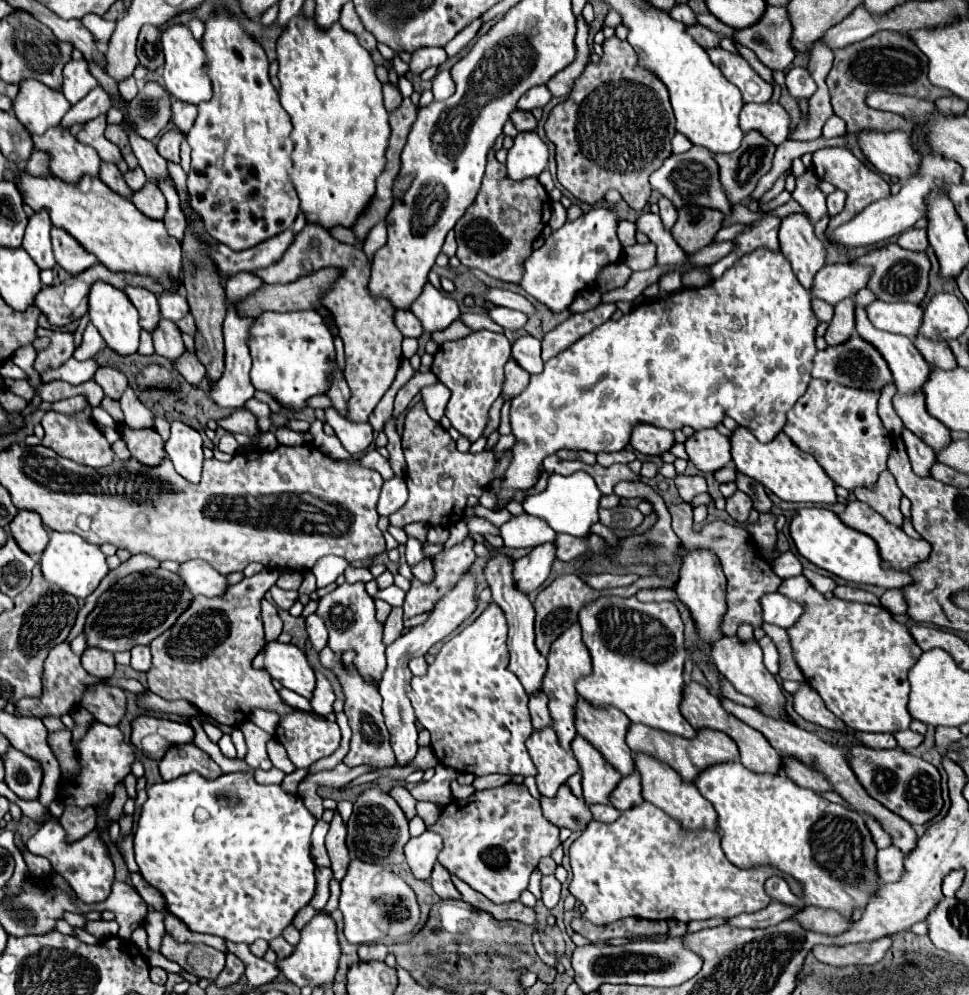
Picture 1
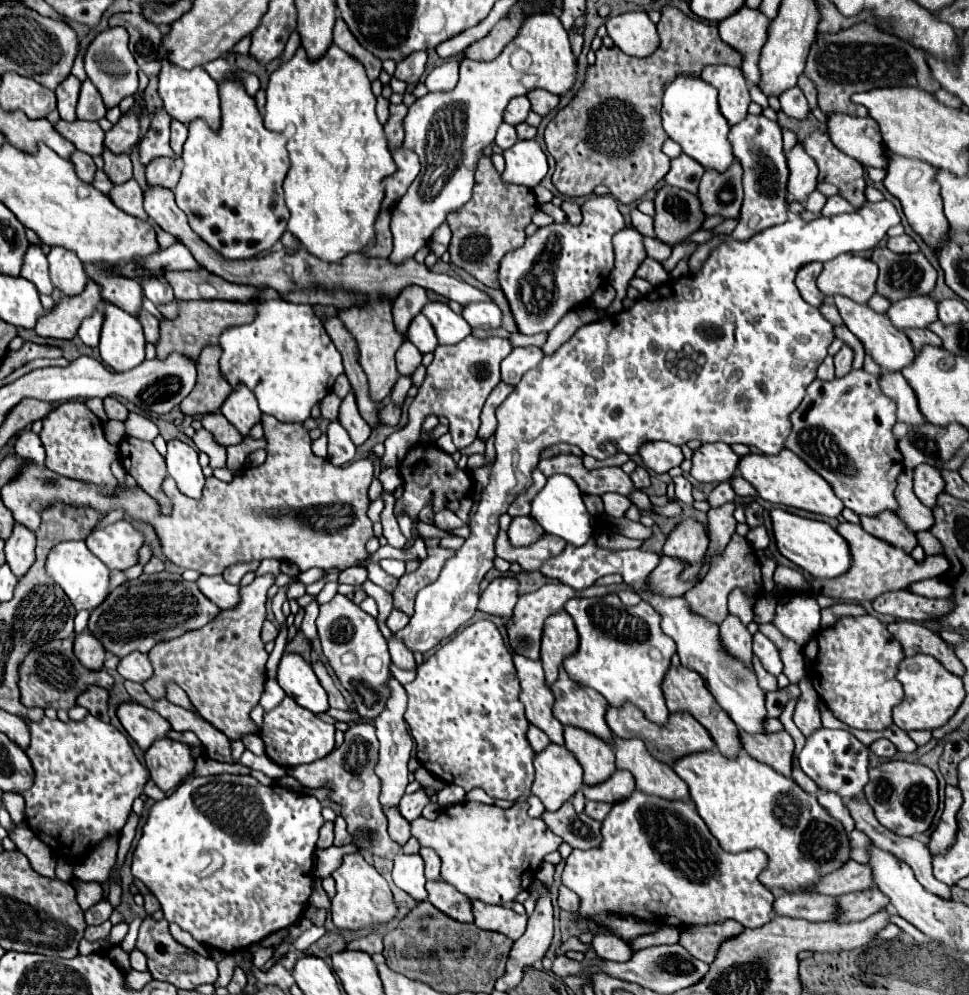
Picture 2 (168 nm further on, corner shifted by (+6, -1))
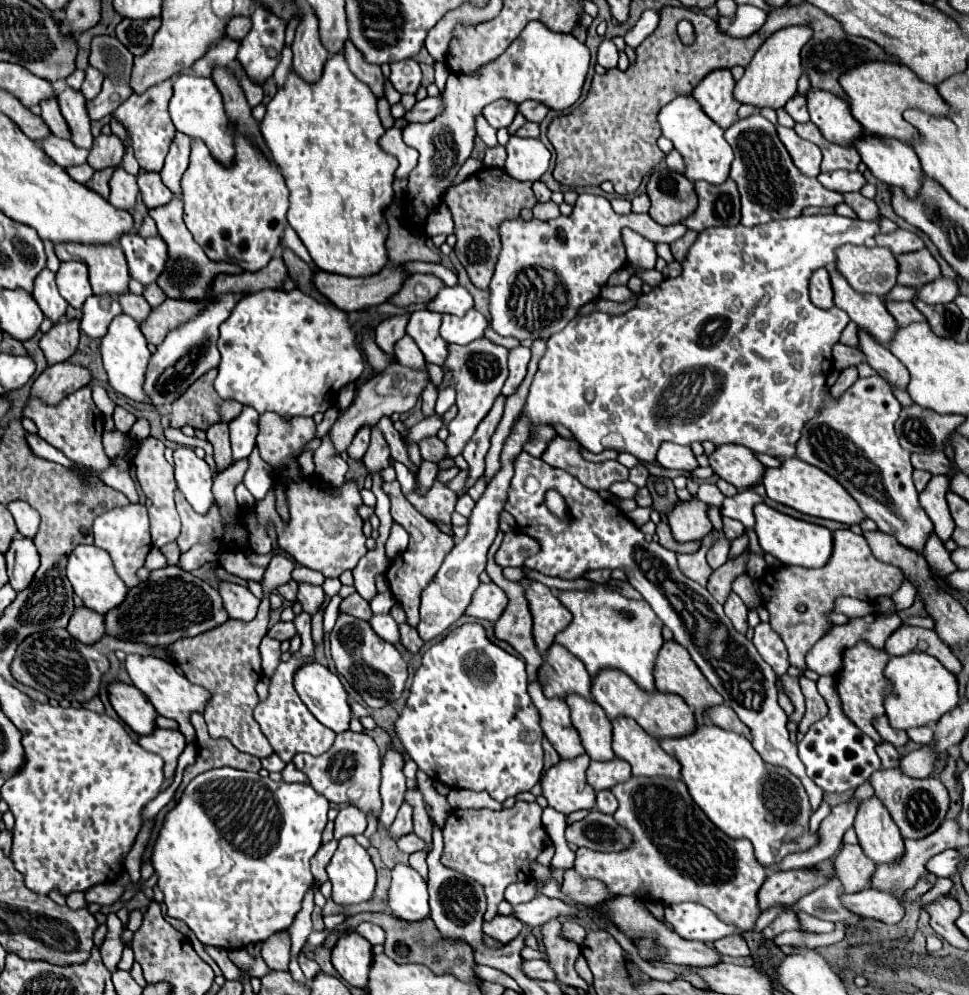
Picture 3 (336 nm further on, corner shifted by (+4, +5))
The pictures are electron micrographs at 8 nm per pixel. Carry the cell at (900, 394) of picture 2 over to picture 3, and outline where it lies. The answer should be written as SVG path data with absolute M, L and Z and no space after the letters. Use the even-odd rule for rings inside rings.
M858 328L858 348L862 350L866 362L880 374L884 376L884 380L888 380L890 384L898 386L898 388L906 388L908 386L908 370L904 368L904 364L900 364L900 360L896 360L896 356L882 344L878 344L868 332Z

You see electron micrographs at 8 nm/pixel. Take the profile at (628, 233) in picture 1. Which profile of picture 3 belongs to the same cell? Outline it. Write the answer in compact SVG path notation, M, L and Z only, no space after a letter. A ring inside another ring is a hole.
M624 230L622 232L622 240L624 240L624 248L628 254L628 264L634 268L654 268L656 264L656 250L654 250L654 242L646 240L644 236L632 232L632 230Z

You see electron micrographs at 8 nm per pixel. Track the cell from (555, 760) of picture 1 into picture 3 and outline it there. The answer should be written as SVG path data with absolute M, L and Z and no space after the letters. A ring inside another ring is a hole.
M578 756L576 760L560 760L542 776L542 794L548 804L562 814L576 810L592 810L596 806L596 792L586 782L586 768L590 758Z

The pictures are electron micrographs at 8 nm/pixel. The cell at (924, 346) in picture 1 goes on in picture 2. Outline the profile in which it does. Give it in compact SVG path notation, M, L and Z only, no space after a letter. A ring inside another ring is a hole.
M922 328L922 330L906 330L906 336L910 338L914 350L922 350L924 346L942 346L942 340L930 332L928 328Z

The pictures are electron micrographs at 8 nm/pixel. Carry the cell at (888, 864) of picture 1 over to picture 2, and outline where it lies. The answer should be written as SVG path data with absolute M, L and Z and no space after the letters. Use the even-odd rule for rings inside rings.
M846 862L838 874L830 874L822 886L818 886L816 892L822 892L826 896L842 896L848 892L862 892L870 890L874 886L872 878L872 866L870 864L860 864L860 862Z

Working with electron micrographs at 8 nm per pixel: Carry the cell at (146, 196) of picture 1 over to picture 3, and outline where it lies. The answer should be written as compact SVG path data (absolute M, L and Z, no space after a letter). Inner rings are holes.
M116 168L112 178L110 178L110 198L108 202L114 208L128 210L134 206L138 198L138 188L136 188L136 178L128 174L124 168Z

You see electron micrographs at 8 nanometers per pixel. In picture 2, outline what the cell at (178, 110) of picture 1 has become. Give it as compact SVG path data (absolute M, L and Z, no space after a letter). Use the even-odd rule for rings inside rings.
M172 120L172 140L170 140L170 144L172 144L176 154L182 154L182 144L184 144L186 136L188 136L188 126L178 122L178 120Z

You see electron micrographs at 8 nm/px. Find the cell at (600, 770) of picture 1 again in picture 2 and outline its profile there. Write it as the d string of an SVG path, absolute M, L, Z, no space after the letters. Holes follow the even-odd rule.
M572 726L564 728L564 740L566 748L574 754L584 770L584 786L596 786L600 782L606 782L616 772L614 750L610 744Z

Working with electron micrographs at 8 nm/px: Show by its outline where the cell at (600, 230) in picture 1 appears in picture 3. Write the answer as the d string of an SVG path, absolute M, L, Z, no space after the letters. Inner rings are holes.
M580 194L574 210L570 216L558 216L554 220L542 222L542 220L504 220L500 224L500 244L502 250L498 254L496 270L492 276L492 282L488 286L490 298L488 298L488 310L490 310L490 326L500 336L514 336L518 340L548 340L552 334L560 332L572 318L576 318L578 310L594 302L600 294L600 288L608 282L610 274L626 266L626 252L622 244L622 228L630 228L642 236L646 236L652 242L674 242L684 236L686 228L682 224L670 224L660 226L656 224L648 214L626 214L620 216L612 210L610 202L604 196L596 194Z

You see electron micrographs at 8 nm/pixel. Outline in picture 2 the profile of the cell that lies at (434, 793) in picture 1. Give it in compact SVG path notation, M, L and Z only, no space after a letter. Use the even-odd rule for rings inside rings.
M420 788L420 790L416 790L414 794L404 794L398 808L400 808L400 814L402 814L408 822L412 822L412 820L416 820L418 816L422 816L422 810L424 810L424 806L426 806L428 802L430 802L430 796L426 794L424 788Z

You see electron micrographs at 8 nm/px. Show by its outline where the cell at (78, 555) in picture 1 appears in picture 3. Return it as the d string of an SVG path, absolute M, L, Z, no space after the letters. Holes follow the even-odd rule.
M80 546L68 556L68 580L74 588L74 592L82 598L84 606L96 610L98 614L106 614L106 612L118 608L128 594L128 586L116 574L112 558L108 556L108 552L104 552L102 548L96 548L96 546Z

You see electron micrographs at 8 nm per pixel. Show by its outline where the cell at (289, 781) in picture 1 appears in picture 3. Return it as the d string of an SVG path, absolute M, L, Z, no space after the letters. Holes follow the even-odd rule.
M312 662L296 672L294 686L318 722L334 732L348 730L352 718L348 692L336 674L332 674L326 666Z

